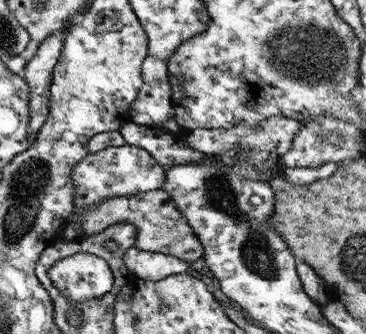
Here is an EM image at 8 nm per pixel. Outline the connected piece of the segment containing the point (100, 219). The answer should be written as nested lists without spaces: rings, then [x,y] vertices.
[[[162,189],[143,192],[129,196],[114,196],[89,206],[82,215],[75,213],[76,222],[80,222],[86,236],[93,236],[113,227],[114,224],[126,222],[136,228],[136,237],[131,246],[147,252],[160,252],[169,256],[176,256],[190,264],[201,256],[205,256],[198,233],[190,227],[187,219],[179,212],[178,205],[174,203],[171,194]]]

